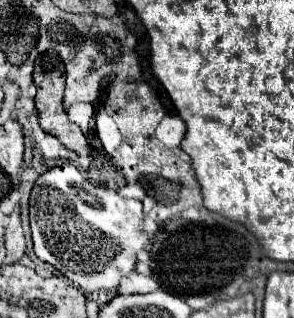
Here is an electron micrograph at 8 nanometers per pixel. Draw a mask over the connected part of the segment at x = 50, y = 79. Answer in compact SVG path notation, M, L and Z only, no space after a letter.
M41 53L35 61L35 73L33 73L33 81L37 85L37 97L35 97L35 105L37 105L37 113L39 113L39 125L45 133L57 137L67 149L79 153L79 155L87 155L89 153L89 143L85 139L85 135L81 133L81 129L71 123L67 119L67 113L63 109L63 87L65 87L65 69L59 57L51 57L47 53Z

